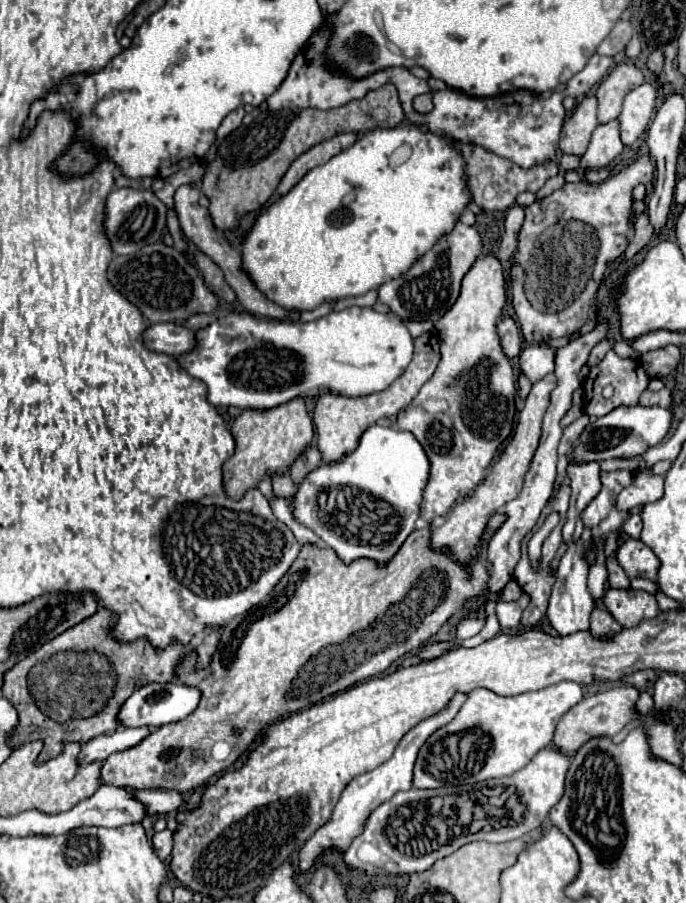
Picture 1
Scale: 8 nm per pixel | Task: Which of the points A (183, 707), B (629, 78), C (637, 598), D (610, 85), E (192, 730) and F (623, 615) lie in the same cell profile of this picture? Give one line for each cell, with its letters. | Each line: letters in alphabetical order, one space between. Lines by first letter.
A
B D
C F
E

